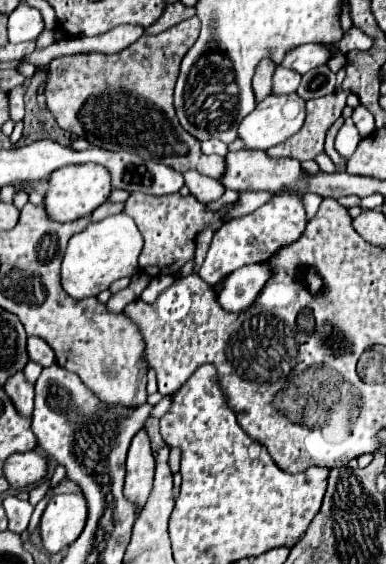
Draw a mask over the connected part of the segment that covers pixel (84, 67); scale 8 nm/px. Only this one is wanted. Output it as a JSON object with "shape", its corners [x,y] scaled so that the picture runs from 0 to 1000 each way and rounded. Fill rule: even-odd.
{"shape":[[[497,30],[415,62],[368,62],[311,94],[197,94],[135,105],[114,158],[130,200],[166,232],[218,243],[244,261],[337,264],[378,285],[409,285],[466,307],[503,300],[549,317],[575,317],[580,278],[539,278],[518,268],[518,250],[472,229],[446,183],[466,108],[513,59],[518,34]]]}

